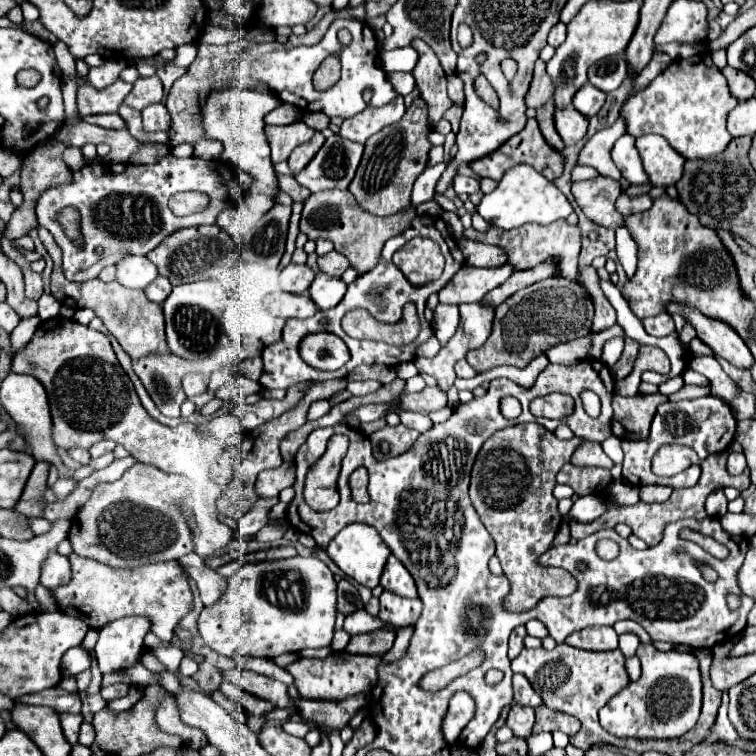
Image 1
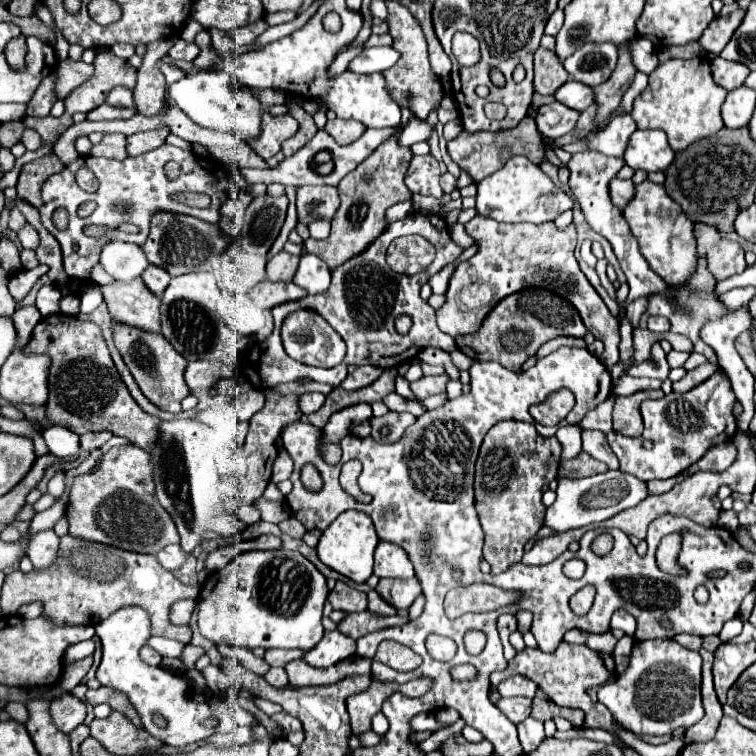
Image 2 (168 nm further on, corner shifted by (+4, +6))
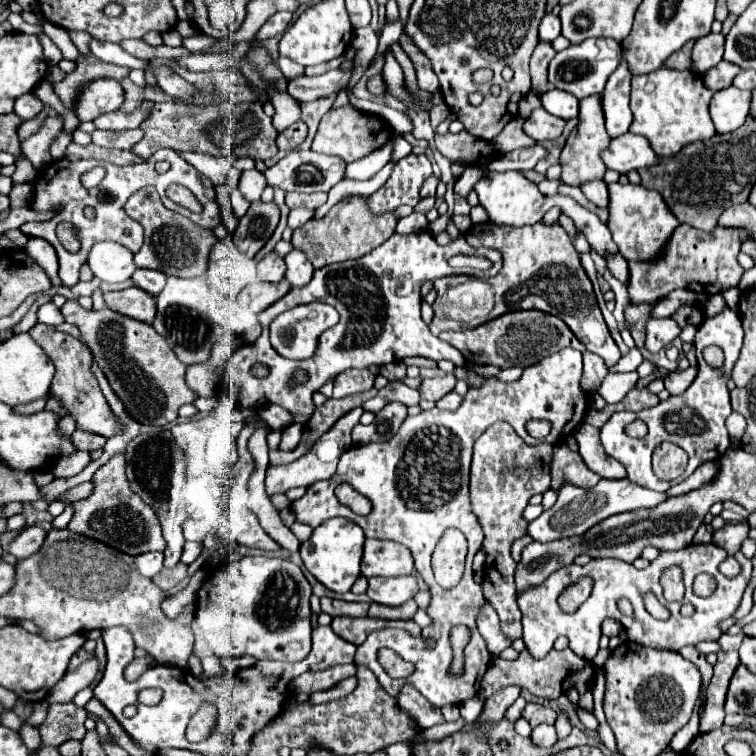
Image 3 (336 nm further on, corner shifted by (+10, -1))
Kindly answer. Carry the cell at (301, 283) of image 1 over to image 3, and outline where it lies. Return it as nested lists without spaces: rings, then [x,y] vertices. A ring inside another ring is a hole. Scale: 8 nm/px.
[[[276,251],[268,253],[258,263],[258,279],[260,281],[276,283],[276,281],[282,281],[284,279],[284,273],[286,273],[286,263],[284,263],[284,259]]]

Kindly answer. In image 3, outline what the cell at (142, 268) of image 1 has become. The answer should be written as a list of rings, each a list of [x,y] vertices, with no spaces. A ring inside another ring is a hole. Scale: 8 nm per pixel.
[[[114,241],[96,243],[90,249],[88,265],[90,265],[94,277],[98,277],[106,283],[126,281],[132,277],[132,273],[136,269],[132,253]]]

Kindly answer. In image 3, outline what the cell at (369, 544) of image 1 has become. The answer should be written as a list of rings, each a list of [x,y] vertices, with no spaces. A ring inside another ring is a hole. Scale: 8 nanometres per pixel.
[[[332,517],[328,521],[324,521],[322,525],[318,525],[312,531],[310,539],[300,545],[300,557],[306,565],[306,569],[322,585],[326,585],[330,591],[346,593],[346,591],[350,591],[356,577],[360,575],[360,561],[362,561],[364,541],[366,541],[364,531],[356,523],[352,523],[344,517]]]

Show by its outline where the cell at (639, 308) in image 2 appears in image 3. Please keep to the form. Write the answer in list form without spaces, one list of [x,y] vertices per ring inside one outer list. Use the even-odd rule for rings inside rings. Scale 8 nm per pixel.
[[[678,225],[672,233],[670,243],[666,245],[666,251],[662,251],[662,255],[658,255],[658,259],[652,259],[650,263],[638,263],[638,261],[628,263],[630,265],[630,279],[628,279],[630,301],[654,303],[654,299],[660,299],[674,289],[690,289],[690,291],[696,291],[702,295],[716,295],[716,293],[722,293],[730,287],[738,287],[744,269],[740,267],[737,256],[740,252],[740,245],[748,239],[750,239],[748,231],[734,229],[734,227],[720,227],[718,225],[718,227],[714,227],[714,231],[704,233],[704,231],[698,231],[690,225]]]

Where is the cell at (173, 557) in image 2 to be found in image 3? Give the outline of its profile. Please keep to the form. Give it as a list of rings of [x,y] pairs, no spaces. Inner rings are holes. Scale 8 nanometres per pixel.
[[[142,553],[142,555],[136,555],[134,559],[136,559],[138,571],[140,571],[144,577],[154,577],[154,575],[162,569],[164,555],[162,555],[162,553]]]

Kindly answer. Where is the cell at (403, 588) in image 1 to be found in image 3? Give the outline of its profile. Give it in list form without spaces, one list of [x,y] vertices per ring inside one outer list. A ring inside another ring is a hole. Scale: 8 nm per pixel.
[[[366,539],[362,555],[362,575],[364,577],[398,577],[410,575],[414,571],[414,561],[410,549],[396,541],[376,541]]]

